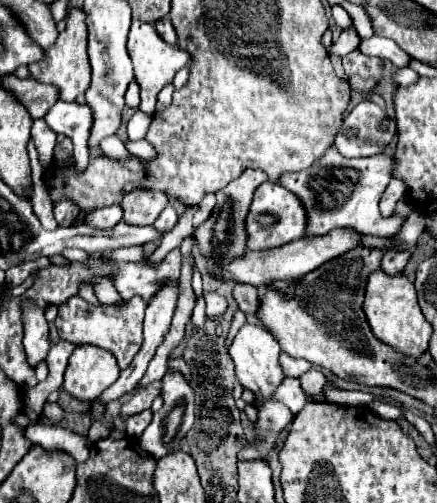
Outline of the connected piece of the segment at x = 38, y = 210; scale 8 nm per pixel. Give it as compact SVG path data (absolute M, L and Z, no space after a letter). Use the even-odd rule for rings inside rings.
M34 180L34 192L32 192L30 202L32 202L34 214L38 216L38 220L42 222L42 226L48 228L48 230L56 230L58 228L58 222L54 220L52 202L50 202L50 196L48 196L48 190L46 190L44 180Z

